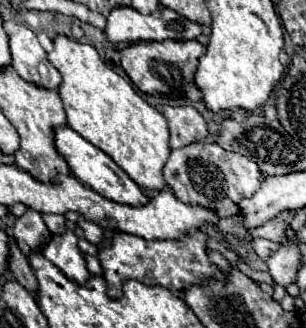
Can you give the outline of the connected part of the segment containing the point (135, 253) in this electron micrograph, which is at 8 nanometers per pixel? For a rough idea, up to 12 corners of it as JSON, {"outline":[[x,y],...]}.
{"outline":[[200,230],[178,240],[118,232],[98,254],[108,296],[132,278],[180,292],[210,276]]}

